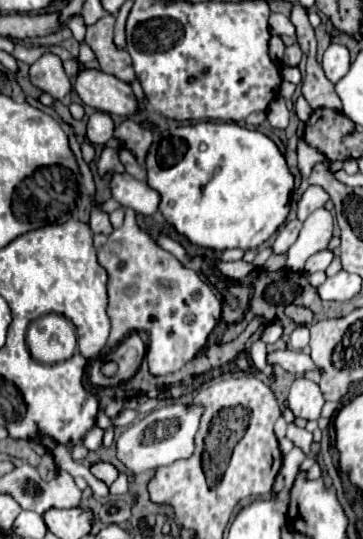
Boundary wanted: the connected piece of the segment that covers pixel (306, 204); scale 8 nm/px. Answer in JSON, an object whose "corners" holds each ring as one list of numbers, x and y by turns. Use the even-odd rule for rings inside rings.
{"corners":[[308,186,302,200,298,202,298,220,304,222,316,208,322,208,330,196,320,186]]}

